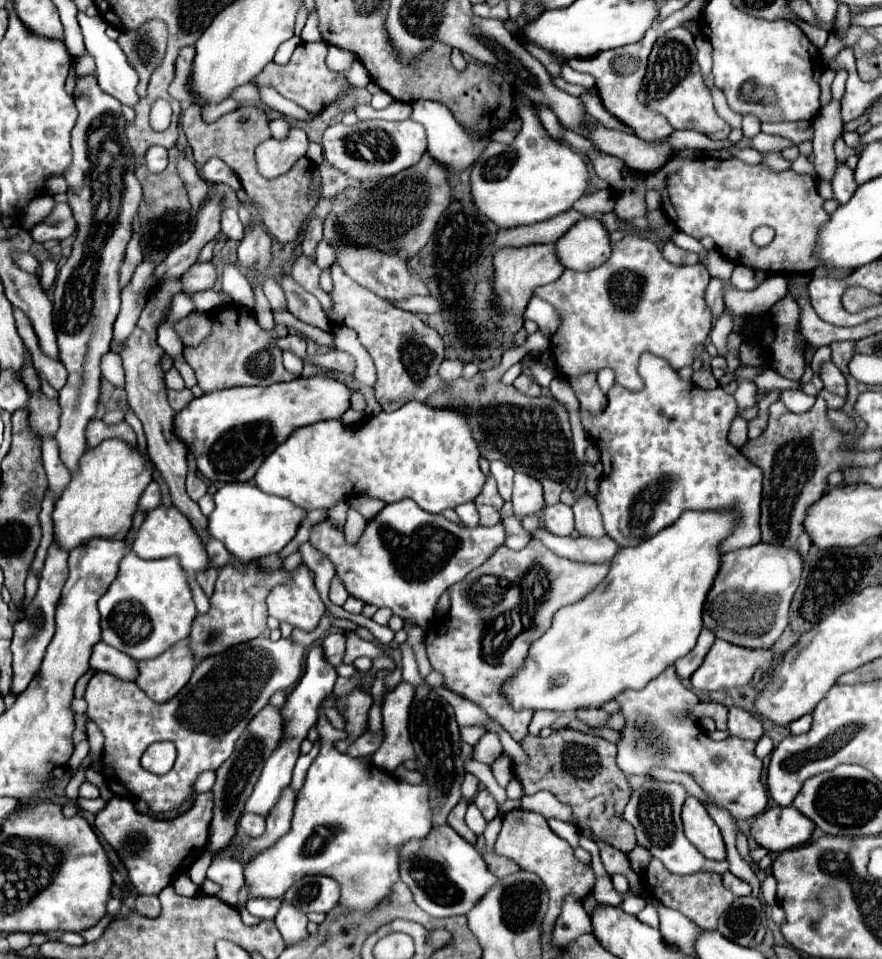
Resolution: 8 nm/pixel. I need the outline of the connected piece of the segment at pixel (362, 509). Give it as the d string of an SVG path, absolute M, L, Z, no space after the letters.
M354 497L348 501L348 505L350 505L350 509L358 511L366 521L372 521L386 507L384 501L370 501L366 497Z

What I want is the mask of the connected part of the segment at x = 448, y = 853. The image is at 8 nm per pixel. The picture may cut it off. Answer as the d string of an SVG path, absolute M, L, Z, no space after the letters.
M438 825L426 837L406 841L400 847L400 879L410 887L416 905L432 917L466 915L474 901L498 881L486 869L482 855L450 825Z

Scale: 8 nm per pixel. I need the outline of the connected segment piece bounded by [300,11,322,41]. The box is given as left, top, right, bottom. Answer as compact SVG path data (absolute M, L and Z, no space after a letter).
M316 11L310 13L310 17L308 17L308 21L306 21L306 27L302 29L300 37L302 37L302 41L318 41L318 39L322 39L322 37L320 37L320 31L318 31Z

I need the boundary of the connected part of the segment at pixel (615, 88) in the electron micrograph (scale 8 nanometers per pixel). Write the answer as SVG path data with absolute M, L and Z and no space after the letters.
M648 29L646 35L632 45L624 45L624 47L616 47L616 49L608 49L602 51L594 57L586 57L586 59L568 59L568 65L580 73L590 73L596 79L596 91L600 95L602 105L606 107L606 111L610 115L614 115L616 119L620 119L622 123L626 123L628 127L634 129L634 133L644 139L644 141L656 141L656 139L666 139L674 129L672 125L666 121L666 117L662 117L660 113L648 109L644 103L638 101L638 91L642 85L642 79L646 75L646 67L648 67L648 55L652 51L652 45L656 43L656 29Z

